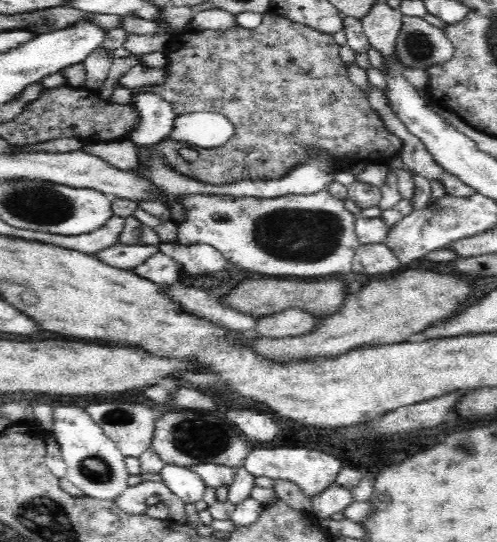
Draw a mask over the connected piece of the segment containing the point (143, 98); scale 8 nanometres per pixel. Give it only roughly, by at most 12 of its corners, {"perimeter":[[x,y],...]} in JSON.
{"perimeter":[[151,92],[133,95],[140,122],[129,139],[150,146],[169,138],[173,107]]}

